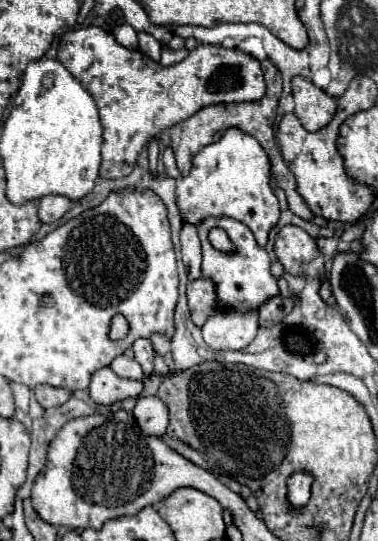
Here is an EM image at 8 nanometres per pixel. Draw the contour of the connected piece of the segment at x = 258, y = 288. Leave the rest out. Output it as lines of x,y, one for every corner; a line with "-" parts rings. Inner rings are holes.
204,218
198,224
198,236
202,242
202,278
212,280
216,286
216,310
228,310
228,312
248,312
252,308
260,308
268,298
278,294
278,284
270,274
270,258
264,248
258,248
252,230
244,226
242,222
236,222
234,218
-
220,226
228,232
230,240
236,246
234,254
224,254
220,250
214,250
208,242
210,228

